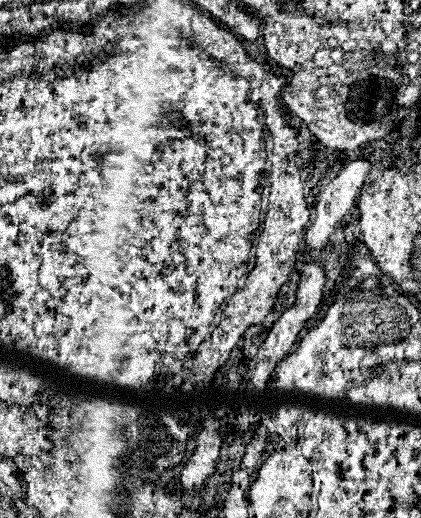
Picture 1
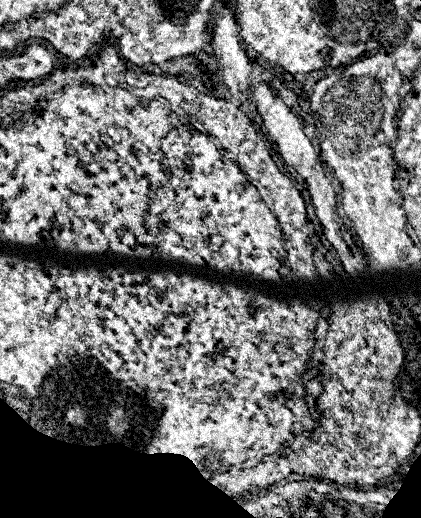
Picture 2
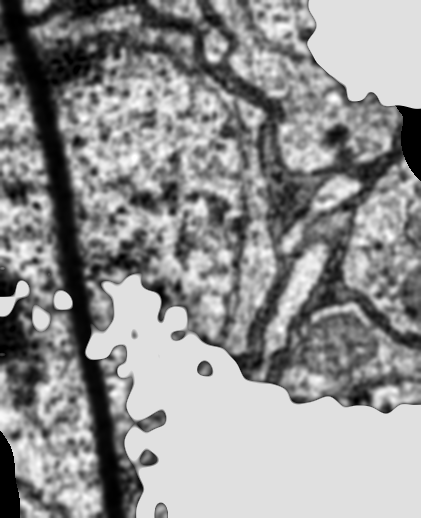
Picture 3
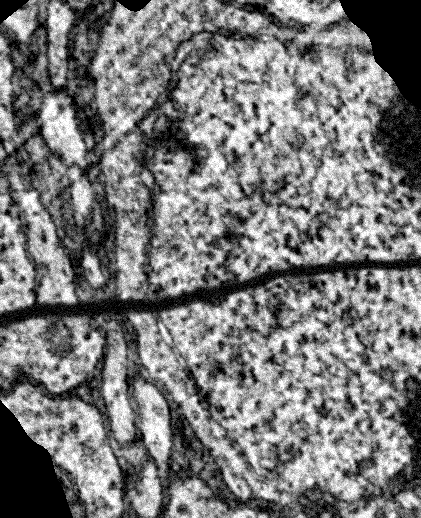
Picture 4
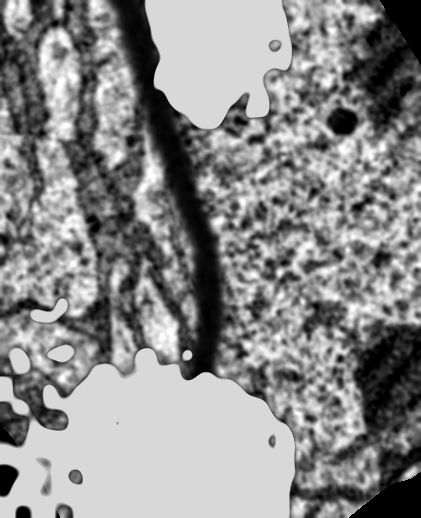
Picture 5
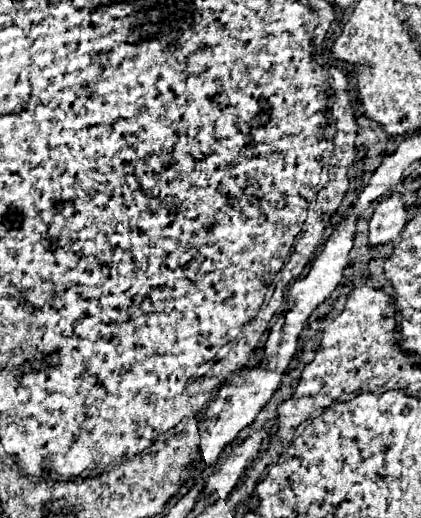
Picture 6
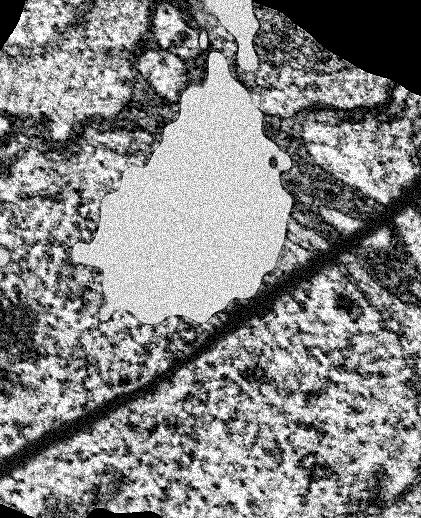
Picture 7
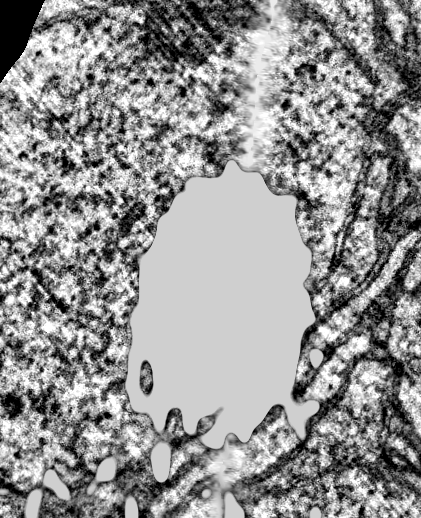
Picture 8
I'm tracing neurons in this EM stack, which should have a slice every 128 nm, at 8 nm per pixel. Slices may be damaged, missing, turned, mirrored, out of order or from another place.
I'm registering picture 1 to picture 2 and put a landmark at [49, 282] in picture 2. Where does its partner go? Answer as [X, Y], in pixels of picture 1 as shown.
[16, 188]

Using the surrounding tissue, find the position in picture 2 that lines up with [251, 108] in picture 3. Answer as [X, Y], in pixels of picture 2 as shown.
[101, 54]

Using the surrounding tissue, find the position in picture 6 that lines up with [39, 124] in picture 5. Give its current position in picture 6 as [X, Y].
[235, 433]

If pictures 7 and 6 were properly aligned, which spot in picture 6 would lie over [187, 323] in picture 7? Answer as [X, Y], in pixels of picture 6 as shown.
[174, 190]

